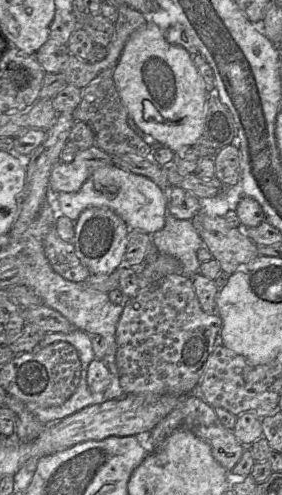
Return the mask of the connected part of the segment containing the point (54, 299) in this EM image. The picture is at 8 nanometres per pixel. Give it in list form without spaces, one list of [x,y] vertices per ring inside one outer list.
[[[45,202],[36,218],[26,230],[25,253],[30,258],[29,274],[25,286],[30,287],[38,295],[43,304],[58,311],[76,329],[80,329],[87,334],[98,334],[105,342],[105,356],[103,362],[110,372],[110,383],[105,389],[103,400],[115,400],[125,395],[120,384],[119,373],[116,364],[116,329],[124,306],[115,305],[108,294],[87,289],[82,283],[66,280],[53,270],[44,253],[44,238],[49,229],[55,224],[55,215],[47,202]]]

